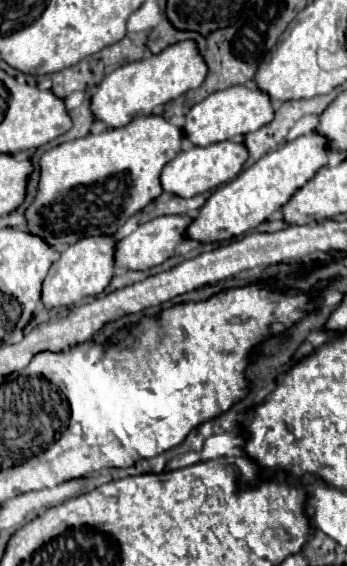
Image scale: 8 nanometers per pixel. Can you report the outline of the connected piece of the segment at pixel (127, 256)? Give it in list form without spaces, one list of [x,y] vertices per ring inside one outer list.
[[[161,216],[145,224],[139,224],[139,228],[133,234],[121,238],[115,244],[115,266],[127,270],[149,270],[151,266],[165,262],[169,256],[173,256],[173,248],[177,248],[185,240],[183,230],[189,226],[189,222],[191,218],[187,216]]]

